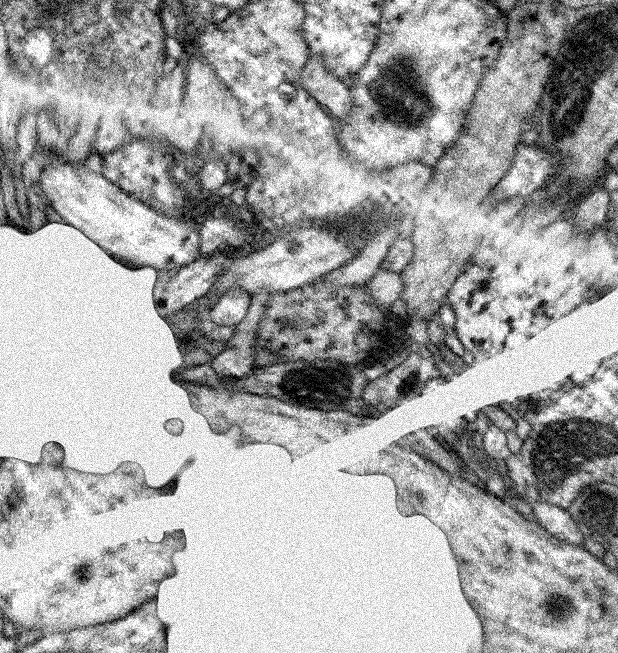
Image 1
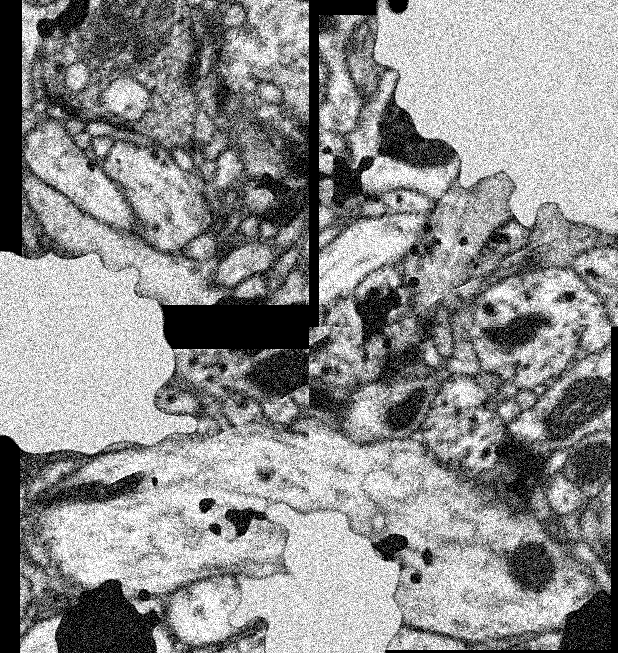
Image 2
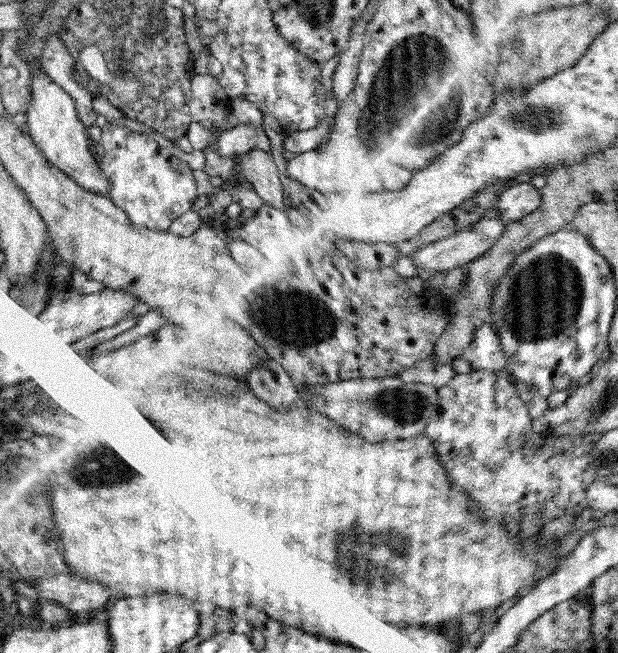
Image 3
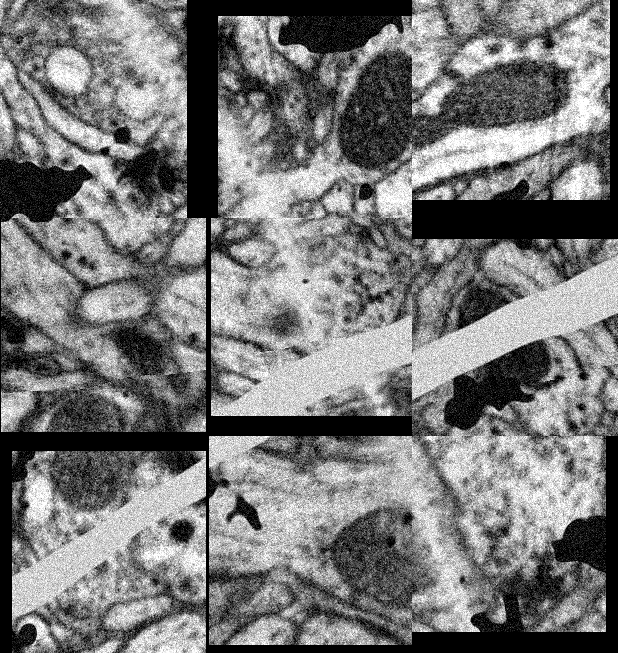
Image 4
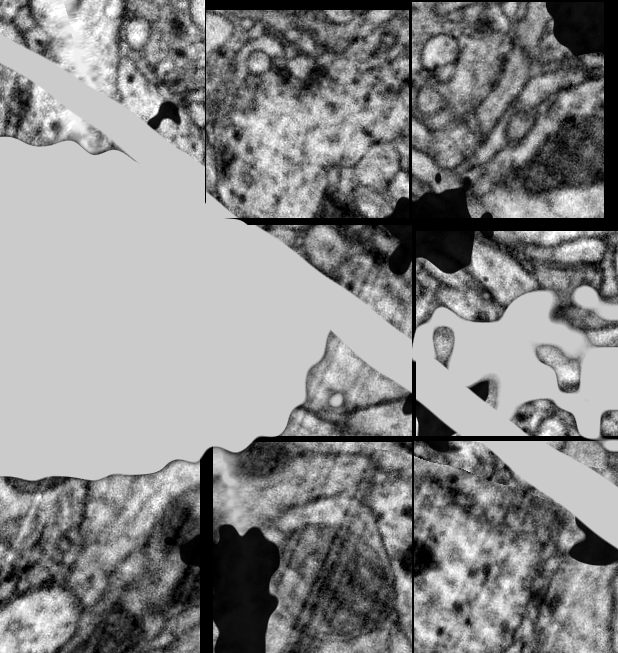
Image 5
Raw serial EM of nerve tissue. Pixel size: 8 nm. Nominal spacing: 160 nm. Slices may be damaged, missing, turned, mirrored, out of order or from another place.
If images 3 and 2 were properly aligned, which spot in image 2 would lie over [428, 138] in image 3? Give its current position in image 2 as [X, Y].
[428, 162]

